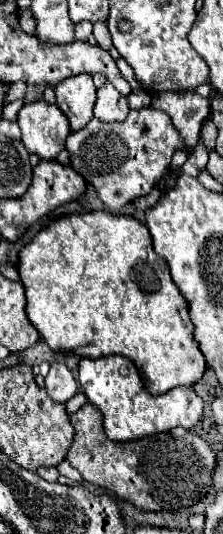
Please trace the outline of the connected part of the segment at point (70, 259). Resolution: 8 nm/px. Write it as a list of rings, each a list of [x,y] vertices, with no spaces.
[[[85,212],[85,214],[71,214],[65,218],[59,218],[55,222],[51,222],[49,226],[41,228],[39,234],[21,248],[19,252],[19,262],[17,262],[17,272],[19,272],[19,280],[25,288],[25,296],[27,296],[27,306],[25,306],[25,314],[29,318],[29,322],[37,328],[37,332],[41,334],[41,338],[49,344],[49,348],[53,348],[55,352],[65,352],[65,354],[77,354],[81,358],[89,356],[89,358],[99,358],[99,356],[107,356],[107,354],[119,354],[125,356],[129,360],[133,360],[133,364],[137,366],[137,370],[143,376],[143,384],[151,394],[165,394],[167,390],[175,388],[175,386],[193,386],[205,372],[205,358],[201,356],[197,342],[193,340],[193,324],[189,320],[189,308],[185,304],[185,298],[181,296],[179,288],[175,286],[169,270],[167,270],[167,262],[153,250],[153,240],[151,234],[147,230],[145,224],[141,224],[139,220],[135,220],[133,216],[115,216],[111,212]]]

